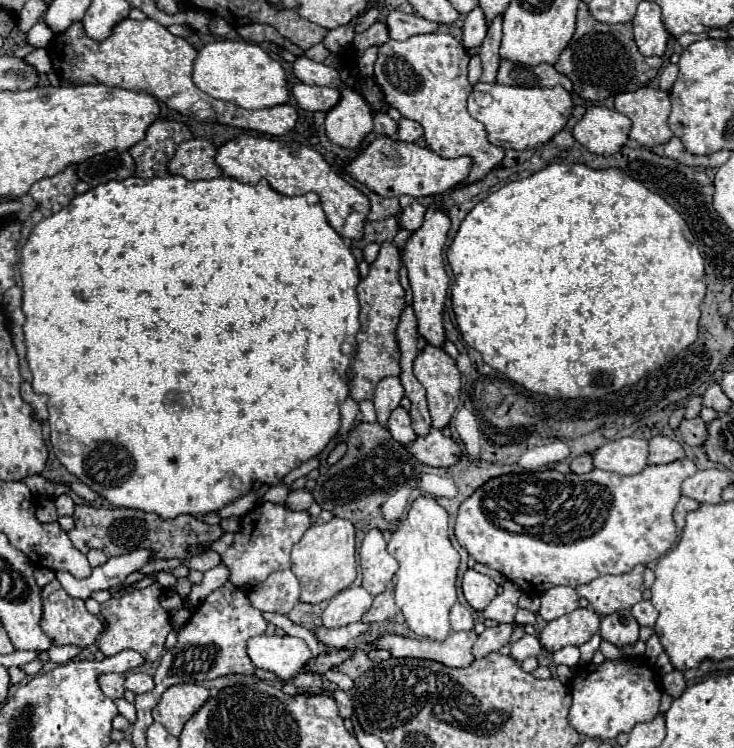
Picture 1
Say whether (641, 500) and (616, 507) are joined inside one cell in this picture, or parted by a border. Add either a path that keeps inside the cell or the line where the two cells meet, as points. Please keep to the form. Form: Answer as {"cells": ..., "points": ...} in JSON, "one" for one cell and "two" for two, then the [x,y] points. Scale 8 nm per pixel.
{"cells":"one","points":[[629,506]]}

